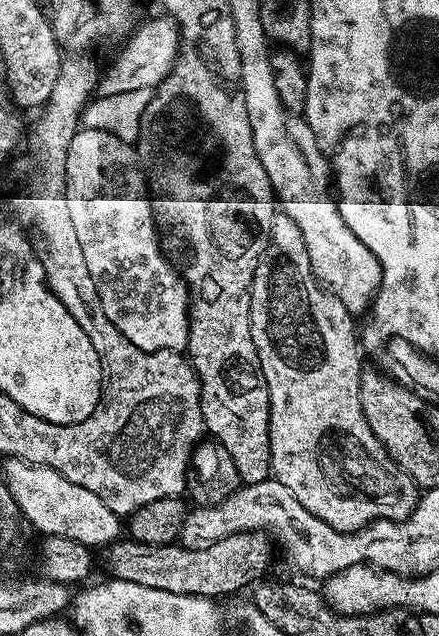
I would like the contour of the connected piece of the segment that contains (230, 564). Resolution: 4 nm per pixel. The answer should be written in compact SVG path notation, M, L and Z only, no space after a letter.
M256 532L227 536L202 550L192 550L182 544L148 546L132 540L116 540L105 546L103 553L106 575L110 579L118 578L146 588L217 600L220 594L233 594L244 586L252 587L266 577L269 544L271 546L270 539L264 533Z

